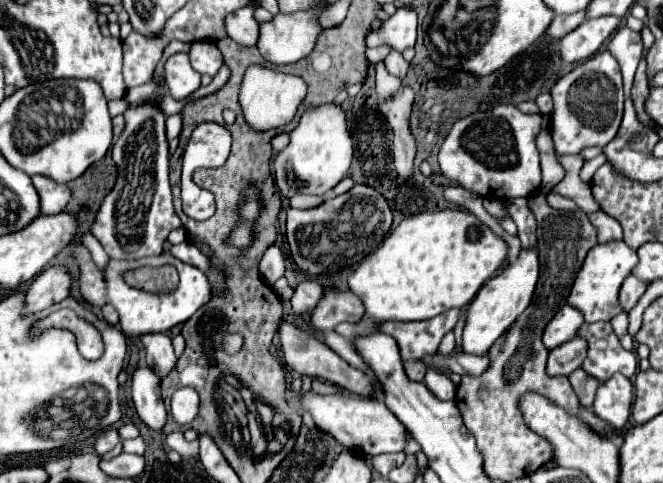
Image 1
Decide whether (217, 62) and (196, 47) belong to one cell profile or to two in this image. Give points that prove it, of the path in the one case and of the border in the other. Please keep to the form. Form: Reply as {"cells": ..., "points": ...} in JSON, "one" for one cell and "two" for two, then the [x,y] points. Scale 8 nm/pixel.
{"cells":"one","points":[[206,58]]}

